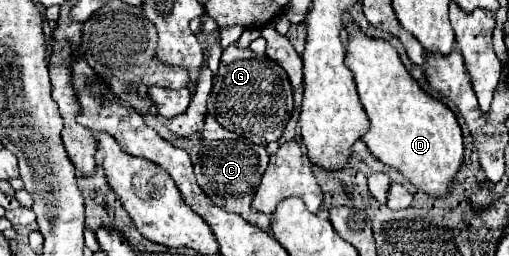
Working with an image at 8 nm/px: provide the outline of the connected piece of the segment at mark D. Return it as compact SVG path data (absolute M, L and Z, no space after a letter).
M350 16L344 18L344 26L350 36L346 66L354 72L360 102L370 118L370 128L362 142L382 164L396 168L418 190L438 198L438 194L448 190L448 182L456 176L464 154L462 132L454 112L418 86L388 40L366 36Z

